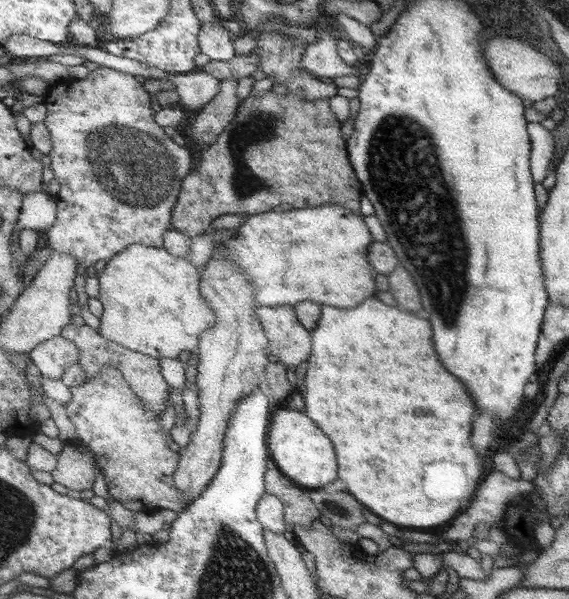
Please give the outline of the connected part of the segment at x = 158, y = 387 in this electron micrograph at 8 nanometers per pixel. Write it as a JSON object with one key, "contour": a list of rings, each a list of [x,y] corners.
{"contour":[[[69,323],[63,328],[61,335],[67,340],[71,340],[79,348],[79,361],[77,363],[81,366],[87,379],[99,376],[99,372],[107,366],[117,368],[123,374],[123,378],[131,383],[133,392],[139,396],[145,410],[159,416],[165,410],[165,388],[168,386],[161,375],[159,360],[145,356],[140,352],[133,352],[113,341],[107,341],[101,337],[99,330],[95,330],[91,326]]]}

